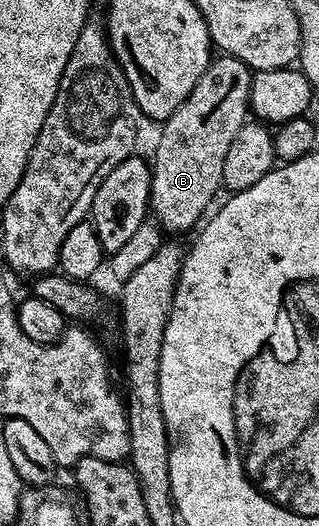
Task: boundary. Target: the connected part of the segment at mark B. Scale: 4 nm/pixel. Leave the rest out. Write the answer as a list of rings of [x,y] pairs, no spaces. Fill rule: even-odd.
[[[220,54],[212,58],[205,73],[201,73],[201,81],[193,85],[193,93],[185,97],[185,101],[168,119],[162,120],[163,132],[159,135],[159,144],[155,147],[155,159],[153,158],[151,168],[150,205],[154,222],[162,230],[164,227],[167,231],[187,231],[195,222],[198,224],[208,214],[207,206],[210,205],[211,198],[221,191],[223,181],[221,165],[225,165],[225,152],[229,150],[233,136],[249,119],[249,85],[252,74],[251,68],[245,65],[245,61],[237,57]]]

